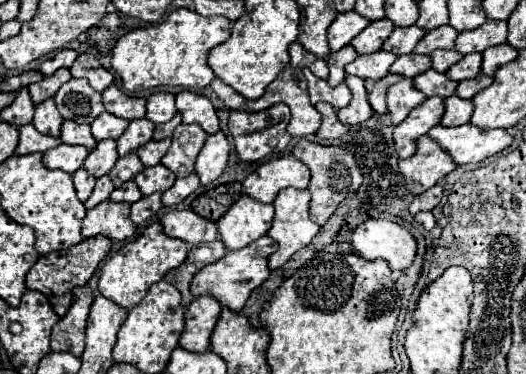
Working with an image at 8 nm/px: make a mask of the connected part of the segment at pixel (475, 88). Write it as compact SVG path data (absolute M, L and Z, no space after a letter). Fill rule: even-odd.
M480 74L480 76L472 78L472 80L462 80L462 82L458 84L456 94L462 96L462 98L474 98L480 90L488 88L488 86L492 84L492 80L494 80L494 78L492 78L492 76L486 76L486 74Z

